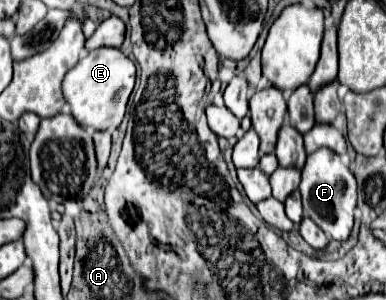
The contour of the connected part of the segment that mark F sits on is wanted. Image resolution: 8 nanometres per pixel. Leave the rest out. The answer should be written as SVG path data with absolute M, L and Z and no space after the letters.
M319 148L307 156L299 192L303 198L303 210L307 210L311 220L329 238L333 238L333 240L349 238L351 228L353 228L353 210L357 204L357 182L337 152L333 152L329 148Z

